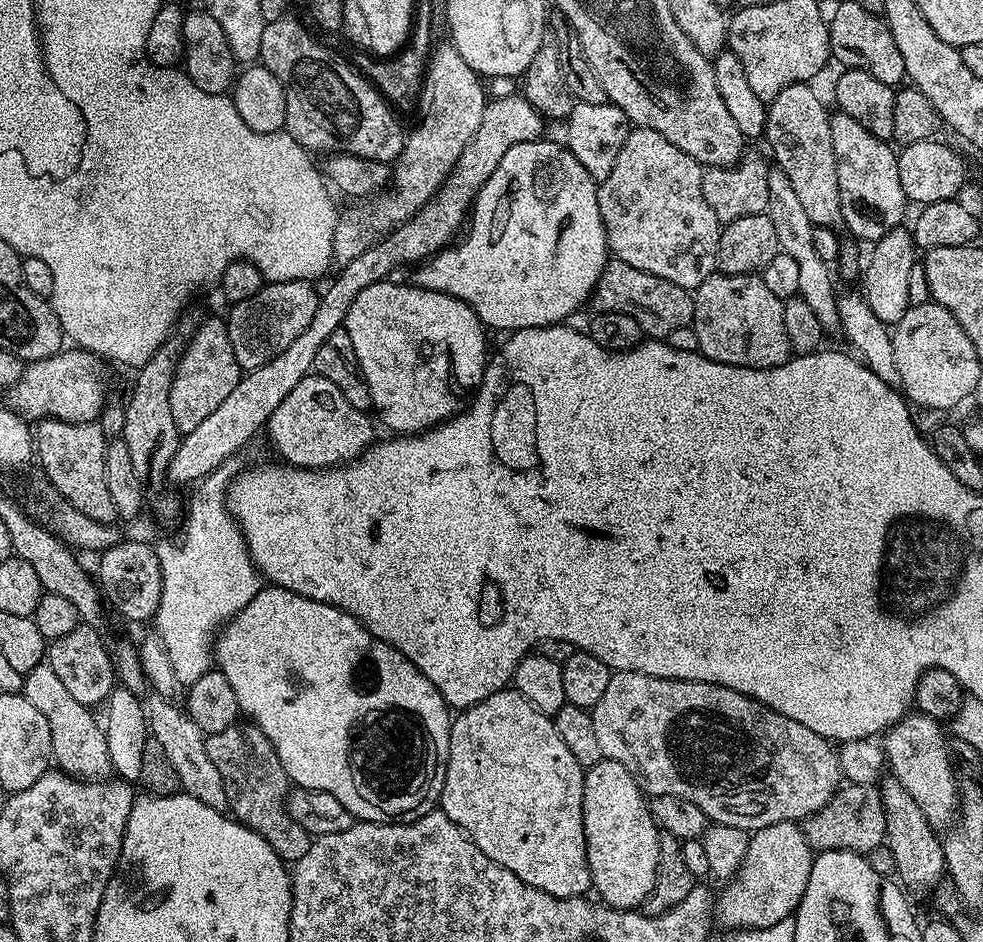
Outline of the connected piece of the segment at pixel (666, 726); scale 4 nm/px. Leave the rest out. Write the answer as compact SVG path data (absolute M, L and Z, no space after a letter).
M613 671L610 686L606 686L602 698L598 698L598 702L590 711L594 722L594 731L602 746L605 760L622 762L622 766L626 766L626 770L630 770L632 777L636 779L641 789L649 797L674 794L678 798L687 798L689 802L694 802L694 806L698 806L698 810L705 812L709 821L714 824L738 826L743 832L751 834L766 826L774 826L774 822L786 822L787 820L803 822L818 810L822 810L822 806L826 806L834 793L840 791L842 787L840 757L837 749L829 741L814 734L814 730L806 730L806 726L802 726L802 722L794 722L794 718L786 718L782 714L778 714L772 708L759 704L751 696L743 696L729 688L722 688L718 684L654 678L641 672Z

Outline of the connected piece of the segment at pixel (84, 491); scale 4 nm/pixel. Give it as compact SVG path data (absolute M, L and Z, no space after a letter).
M45 418L34 428L34 456L36 460L40 459L40 464L44 467L45 474L48 475L47 483L56 488L74 510L81 511L89 519L111 524L117 519L117 515L114 502L110 499L110 490L106 487L105 443L106 435L96 422L66 422Z

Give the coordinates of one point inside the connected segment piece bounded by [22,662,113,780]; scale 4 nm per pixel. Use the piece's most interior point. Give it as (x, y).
(79, 748)

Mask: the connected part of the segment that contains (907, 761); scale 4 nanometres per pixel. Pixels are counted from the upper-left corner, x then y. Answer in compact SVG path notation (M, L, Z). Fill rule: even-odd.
M923 714L903 716L882 736L884 755L891 775L902 782L902 786L906 786L906 794L918 802L918 810L926 814L928 821L937 830L947 829L957 819L960 802L958 779L952 774L950 744L948 748L944 736L946 732L941 721Z

